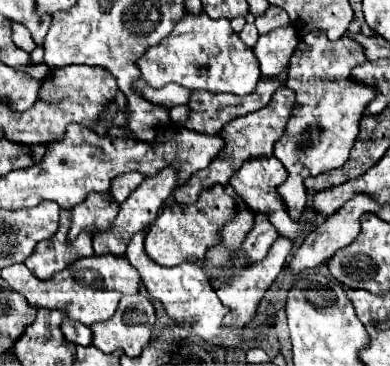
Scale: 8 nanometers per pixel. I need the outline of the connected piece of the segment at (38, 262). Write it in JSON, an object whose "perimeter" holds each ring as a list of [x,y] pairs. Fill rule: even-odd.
{"perimeter":[[[62,211],[58,235],[54,235],[44,243],[38,243],[32,255],[28,255],[24,261],[24,265],[38,279],[50,279],[54,273],[66,269],[72,261],[94,255],[92,235],[88,235],[88,231],[84,231],[84,235],[78,235],[74,243],[66,243],[66,233],[68,233],[68,211]]]}

